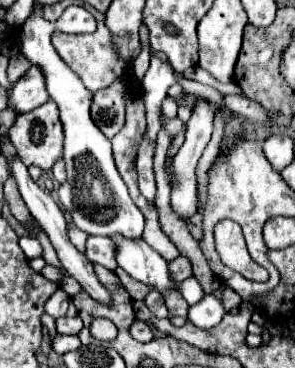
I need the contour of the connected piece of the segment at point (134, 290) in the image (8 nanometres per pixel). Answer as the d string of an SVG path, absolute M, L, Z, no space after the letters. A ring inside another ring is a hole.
M115 269L115 273L119 275L119 279L121 279L121 283L123 283L123 287L129 291L129 295L133 297L133 299L139 299L139 301L143 301L145 299L145 295L151 291L151 287L147 287L147 285L143 285L143 283L139 283L139 281L135 281L135 279L131 279L131 275L127 275L123 269Z

